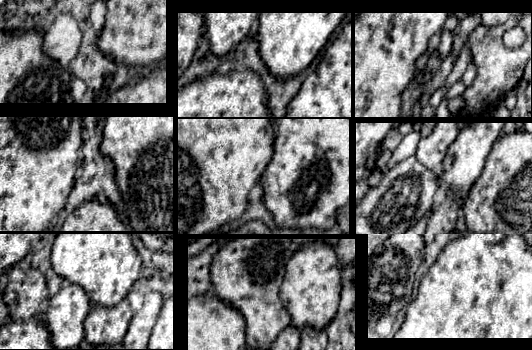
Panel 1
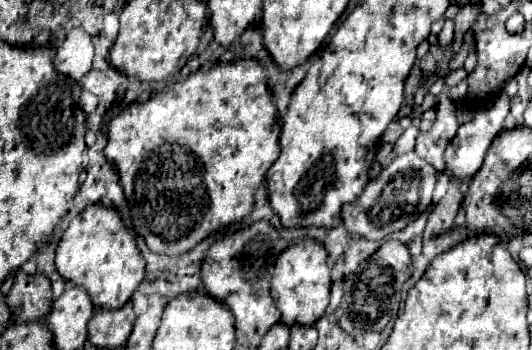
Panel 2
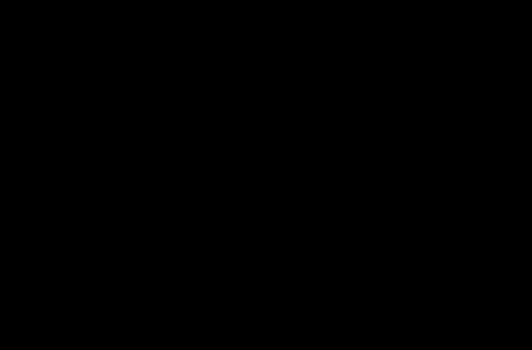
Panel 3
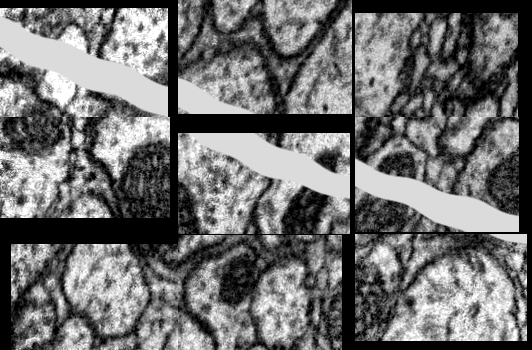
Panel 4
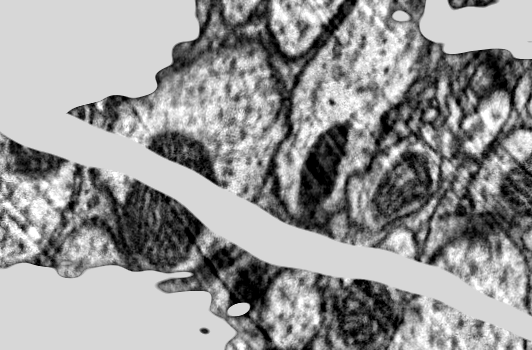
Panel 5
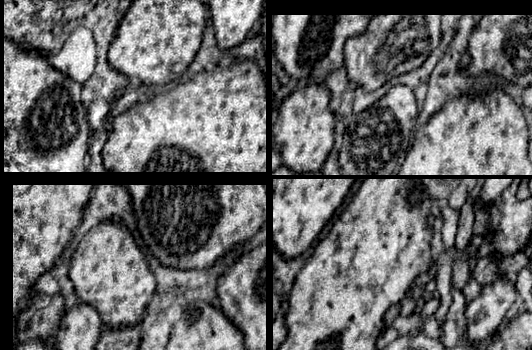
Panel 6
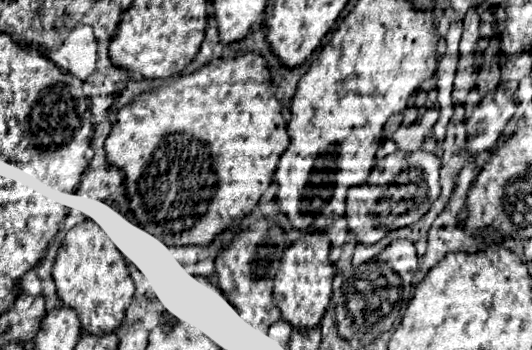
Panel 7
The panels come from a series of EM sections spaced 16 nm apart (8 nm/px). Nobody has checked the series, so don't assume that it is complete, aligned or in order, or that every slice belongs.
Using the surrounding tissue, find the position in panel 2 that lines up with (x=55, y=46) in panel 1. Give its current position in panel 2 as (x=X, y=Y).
(x=67, y=60)

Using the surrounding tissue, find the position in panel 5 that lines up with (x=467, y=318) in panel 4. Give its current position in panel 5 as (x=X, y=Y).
(x=473, y=327)

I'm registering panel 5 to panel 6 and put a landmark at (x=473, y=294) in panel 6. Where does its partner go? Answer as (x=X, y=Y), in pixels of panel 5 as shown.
(x=469, y=107)

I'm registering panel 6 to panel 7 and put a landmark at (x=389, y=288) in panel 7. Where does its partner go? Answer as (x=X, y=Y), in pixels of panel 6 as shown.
(x=389, y=137)

